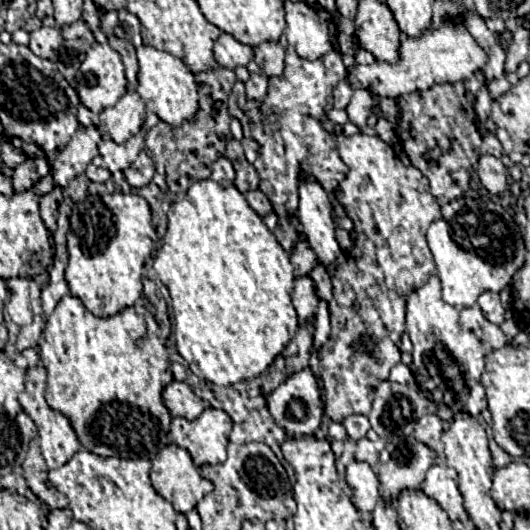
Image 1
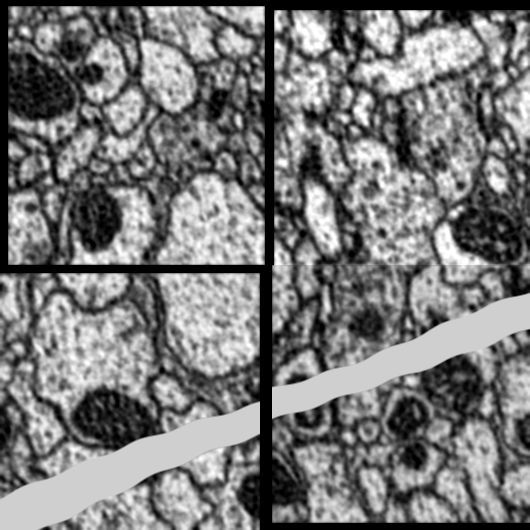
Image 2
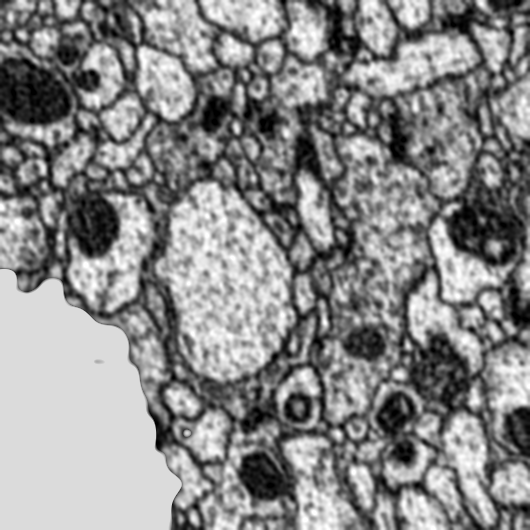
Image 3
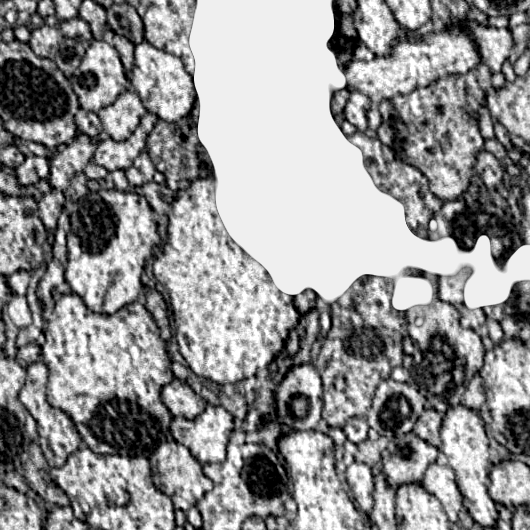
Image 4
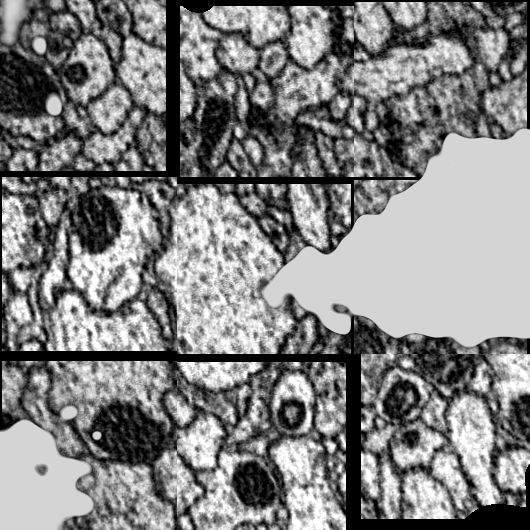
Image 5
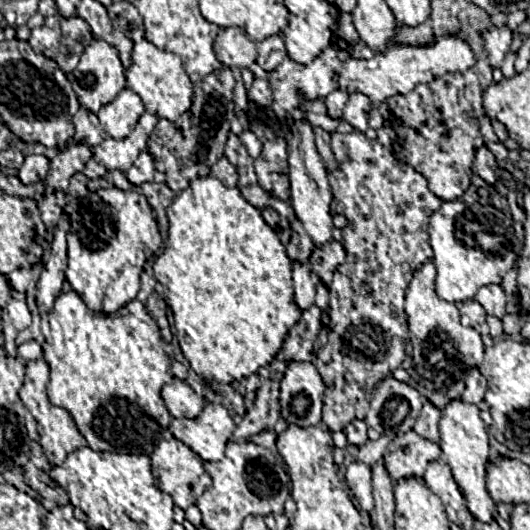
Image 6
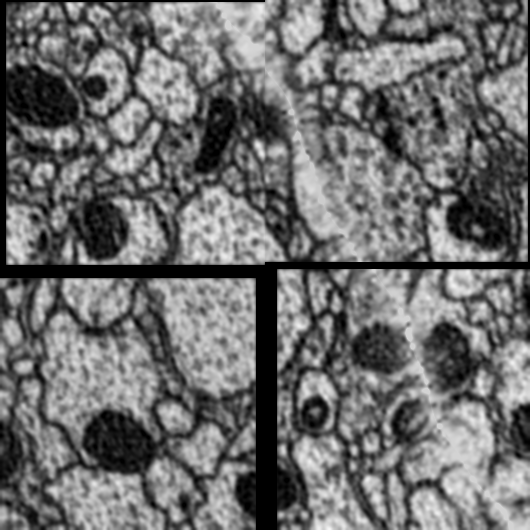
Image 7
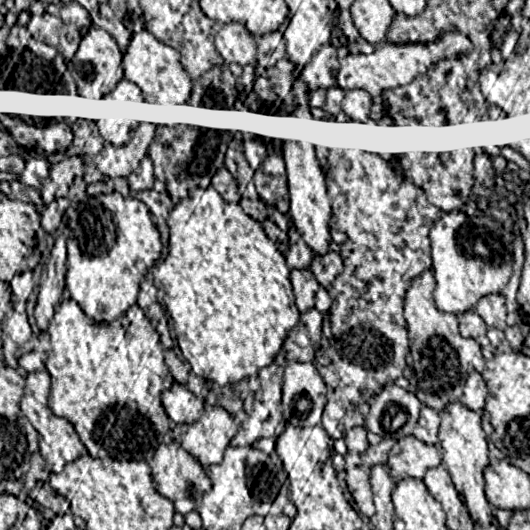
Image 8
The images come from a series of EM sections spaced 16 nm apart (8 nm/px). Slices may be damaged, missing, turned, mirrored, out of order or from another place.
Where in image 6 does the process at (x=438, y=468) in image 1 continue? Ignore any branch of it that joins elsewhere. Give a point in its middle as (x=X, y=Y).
(x=440, y=478)

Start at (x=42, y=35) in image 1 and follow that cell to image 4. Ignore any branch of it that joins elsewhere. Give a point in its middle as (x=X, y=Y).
(x=45, y=42)

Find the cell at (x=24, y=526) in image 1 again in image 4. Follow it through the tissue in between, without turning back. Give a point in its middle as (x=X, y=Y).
(x=7, y=523)

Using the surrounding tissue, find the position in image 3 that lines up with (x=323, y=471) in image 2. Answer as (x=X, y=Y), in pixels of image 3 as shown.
(x=311, y=466)

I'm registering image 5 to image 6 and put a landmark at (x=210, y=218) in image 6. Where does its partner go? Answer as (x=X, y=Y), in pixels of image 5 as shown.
(x=207, y=225)

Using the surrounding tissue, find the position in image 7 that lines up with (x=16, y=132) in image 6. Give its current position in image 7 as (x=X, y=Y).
(x=24, y=139)

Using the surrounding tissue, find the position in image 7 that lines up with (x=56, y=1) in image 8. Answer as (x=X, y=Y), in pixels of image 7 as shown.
(x=64, y=20)

